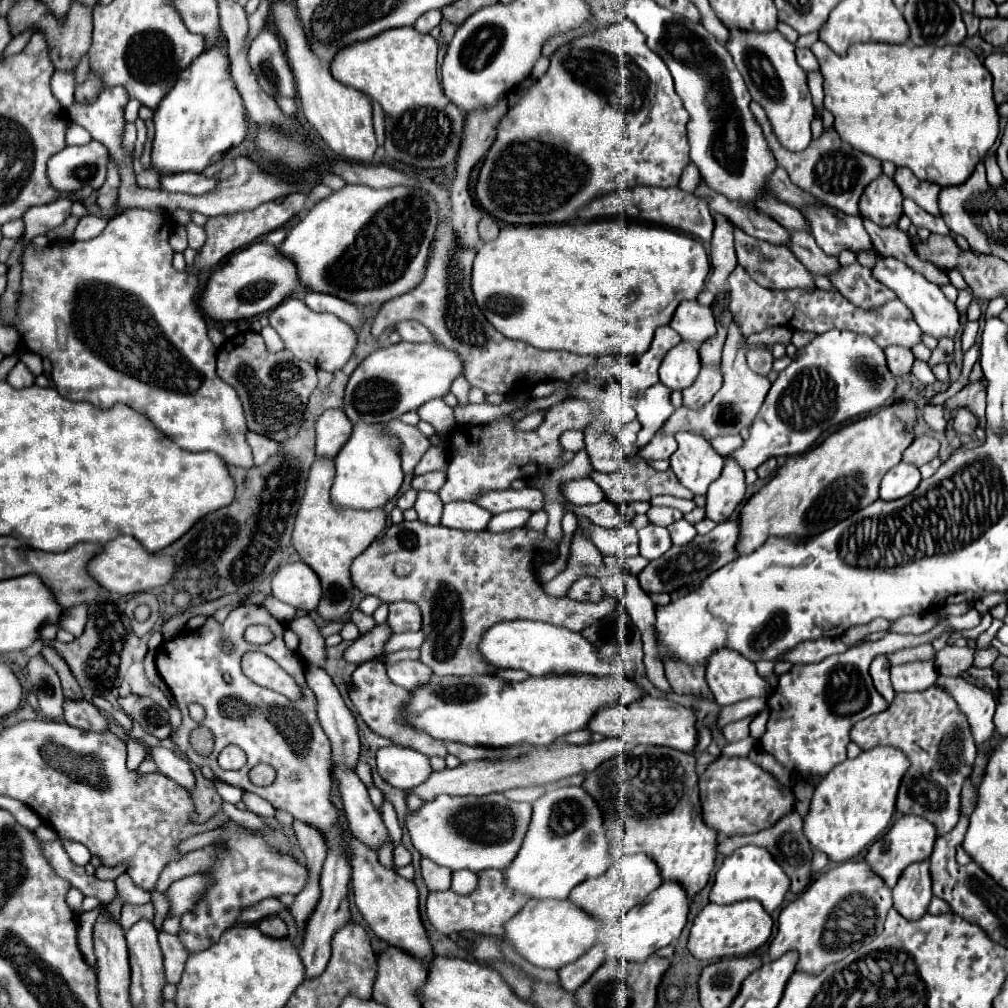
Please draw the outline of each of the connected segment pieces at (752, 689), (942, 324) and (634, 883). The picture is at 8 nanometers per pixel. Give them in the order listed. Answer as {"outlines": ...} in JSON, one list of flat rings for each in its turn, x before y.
{"outlines":[[[718,649,716,653,712,653,712,657,708,657,708,665,706,665,706,681,708,687,714,695,714,699,720,705,730,705,748,697,764,697,766,695,766,683,764,679,756,673,756,667,752,661,748,661,746,657,740,657,740,653,736,653,734,649]],[[880,257,876,259,876,265,872,267,872,275,886,285,888,289,892,289,896,293,896,297,912,311,912,317,916,317,916,323,920,325,922,333,930,333,932,337,940,339,940,337,954,337,956,329,960,327,958,323,958,311,956,305,950,303,944,293,940,291,938,285,926,281,920,273,912,271,908,265,904,265,902,261,894,259,894,257]],[[634,853,634,855,622,855,612,867,606,869,606,873,602,873,596,879,588,879,580,885,576,885,570,893,570,901,574,901,576,905,580,905,584,911,588,911,590,915,594,915,600,921,606,923,616,923,620,919,620,915,624,915,626,911,630,911,632,907,636,907,646,895,650,895,658,885,662,883,658,865,644,853]]]}

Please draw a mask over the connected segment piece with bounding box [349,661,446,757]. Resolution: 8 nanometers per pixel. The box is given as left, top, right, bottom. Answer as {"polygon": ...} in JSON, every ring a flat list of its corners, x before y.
{"polygon":[[368,661,356,667,352,674,352,683,356,690,350,690,349,697,358,709,362,721,380,737,390,739,396,745,402,747,410,747,414,751,420,751,428,757,446,757,446,743,444,741,436,741,434,737,428,737,428,733,424,733,422,729,416,729,408,723,400,723,396,713,400,713,400,709,404,709,404,705,408,705,410,693,394,684,388,677,386,672,386,665,382,661]]}

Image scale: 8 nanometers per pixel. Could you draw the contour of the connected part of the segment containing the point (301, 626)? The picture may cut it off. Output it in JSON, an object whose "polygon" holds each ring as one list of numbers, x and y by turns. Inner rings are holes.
{"polygon":[[304,615,300,619,294,619,290,623,290,629,294,629,296,635,300,637,298,653,306,661,310,661,318,667,324,667,324,649,326,649,326,645,324,645,324,637,320,635,318,625,308,615]]}

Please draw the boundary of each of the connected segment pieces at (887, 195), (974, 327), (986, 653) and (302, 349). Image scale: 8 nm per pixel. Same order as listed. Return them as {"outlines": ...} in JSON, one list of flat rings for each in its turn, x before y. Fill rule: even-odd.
{"outlines":[[[880,175,872,181,860,199,860,215,874,221,880,227,896,225,902,217,902,193,896,189,894,179]],[[968,321,968,323,964,325,964,331,962,331,962,351,964,351,964,353,974,345,976,335,978,335,978,323,970,323,970,321]],[[992,645,984,647,984,649,976,649,974,651,974,665,972,667,978,667,978,669,984,669,984,667,992,667,994,661,998,659,998,649,994,649]],[[288,297,276,309,268,311,268,321,270,327,284,339,288,351,292,351,298,359,330,373,342,369,356,349,356,333,348,323,332,317,330,313,314,313,302,299,296,297]]]}

